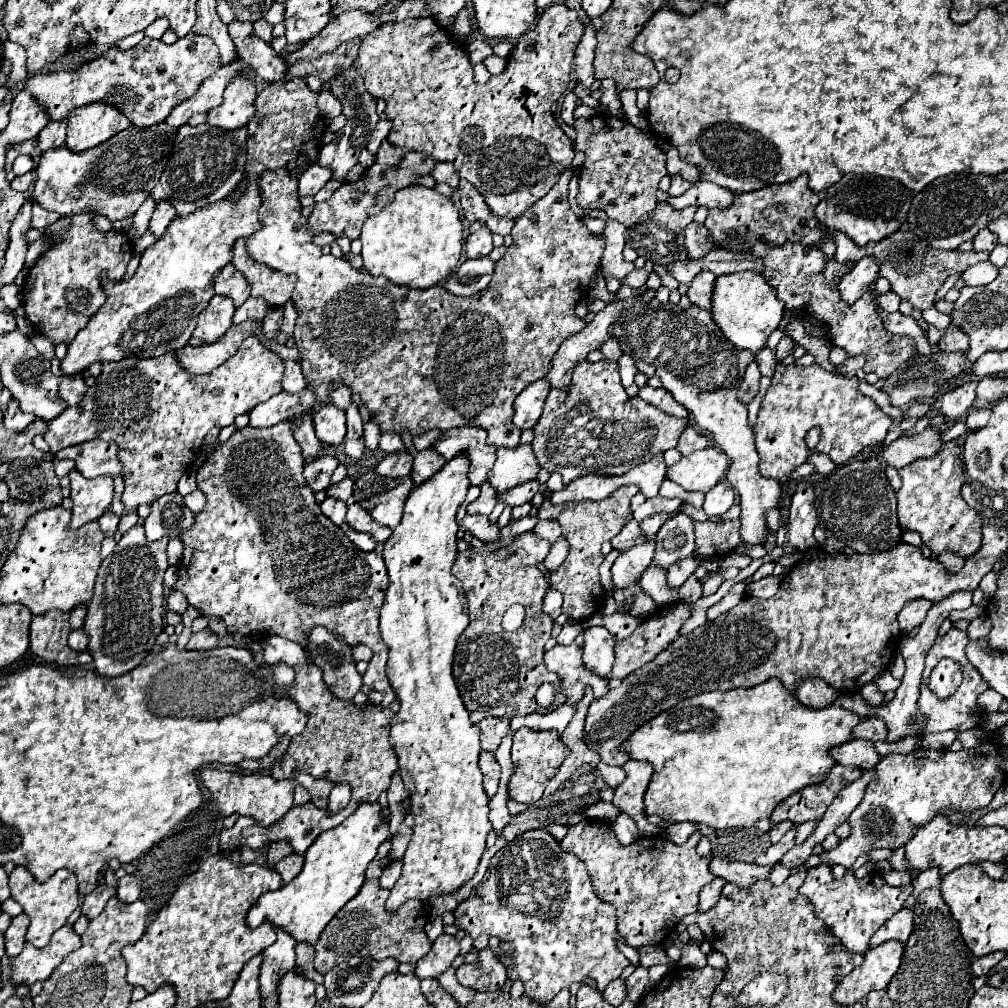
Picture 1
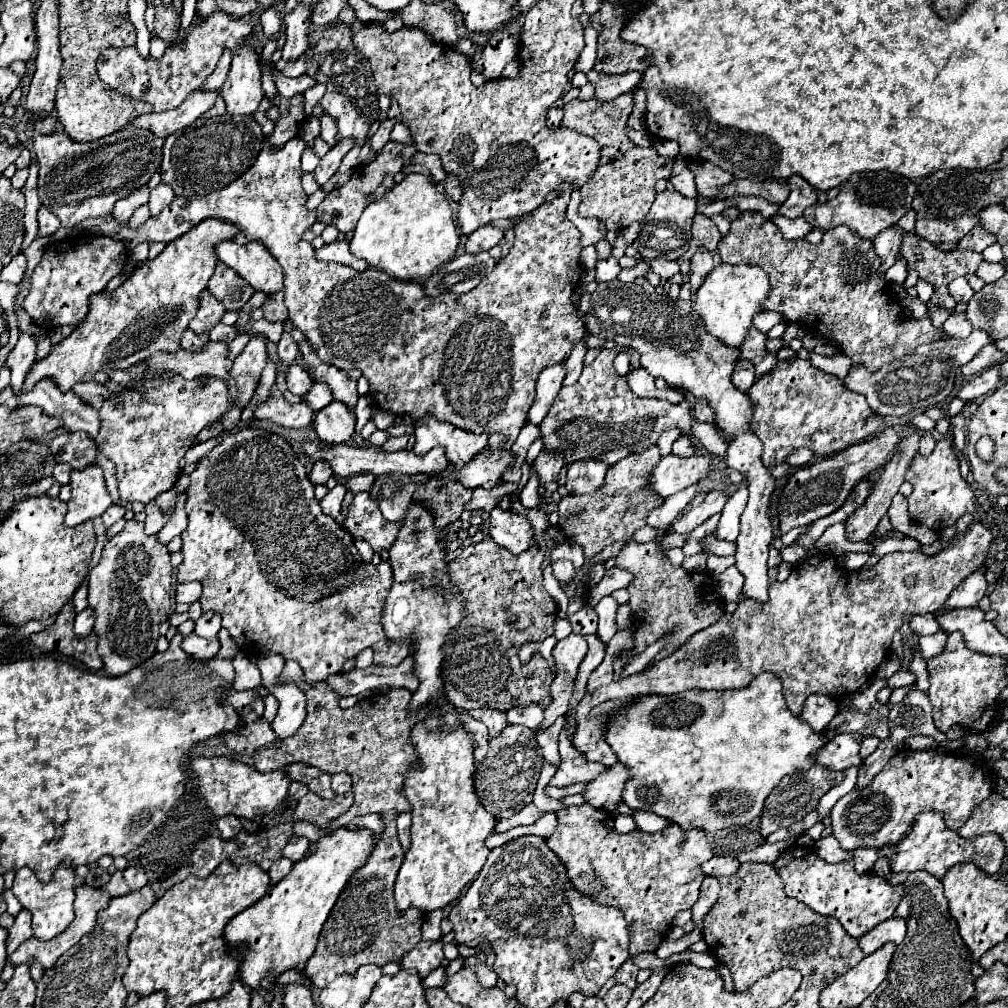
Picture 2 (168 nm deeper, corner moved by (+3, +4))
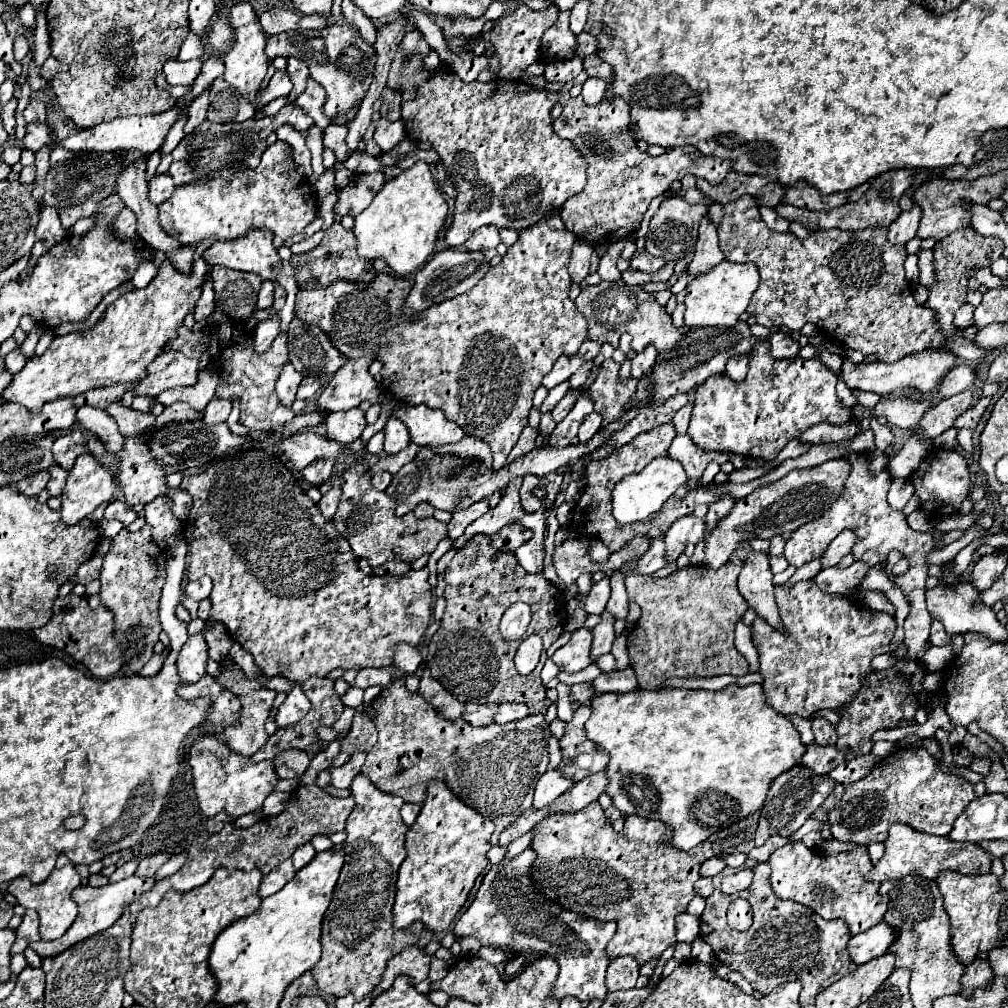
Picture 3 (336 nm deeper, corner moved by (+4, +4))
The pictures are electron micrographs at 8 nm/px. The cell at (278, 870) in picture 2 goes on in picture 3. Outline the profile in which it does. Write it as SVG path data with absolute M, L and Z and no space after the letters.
M291 860L281 862L281 864L279 864L277 868L273 868L267 876L263 876L263 882L261 882L261 888L259 888L259 896L265 898L265 896L275 894L275 892L281 890L293 876L295 876L293 862L291 862Z

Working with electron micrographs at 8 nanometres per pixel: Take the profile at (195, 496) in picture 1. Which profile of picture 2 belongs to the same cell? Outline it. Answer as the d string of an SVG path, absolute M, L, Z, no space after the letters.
M182 493L178 496L176 508L174 508L172 518L170 518L170 520L166 522L166 526L158 532L158 540L160 540L162 544L168 544L174 536L180 536L180 532L182 532L182 530L186 530L186 524L188 524L186 512L184 512L186 500L186 493Z

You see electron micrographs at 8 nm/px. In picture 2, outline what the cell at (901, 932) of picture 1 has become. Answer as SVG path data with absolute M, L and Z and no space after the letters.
M890 918L882 924L878 924L876 928L872 928L870 932L866 932L866 936L862 936L860 948L864 952L864 956L876 952L880 946L884 946L886 942L894 942L900 944L906 936L906 922L902 918Z

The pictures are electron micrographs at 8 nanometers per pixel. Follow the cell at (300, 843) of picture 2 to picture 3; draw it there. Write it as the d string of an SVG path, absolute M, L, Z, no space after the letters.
M311 844L299 846L299 848L293 852L293 856L291 856L291 860L293 860L293 864L295 864L295 870L301 870L301 868L307 864L307 860L311 860L313 856L315 856L315 850L313 850Z

